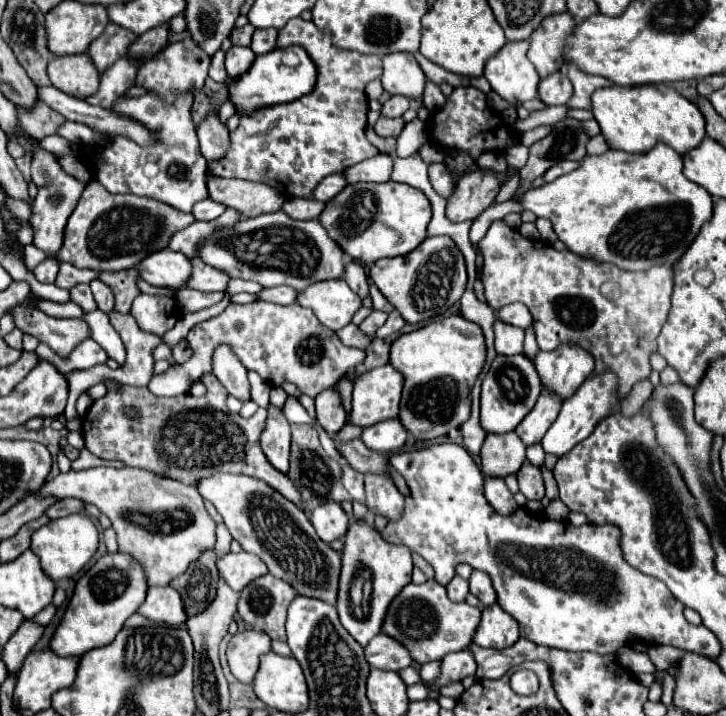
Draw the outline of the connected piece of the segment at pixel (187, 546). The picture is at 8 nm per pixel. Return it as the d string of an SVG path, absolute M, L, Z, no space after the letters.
M90 468L70 470L48 480L38 492L40 496L80 498L100 508L112 522L118 536L118 550L130 554L142 568L148 586L168 586L176 576L184 574L202 552L216 546L216 522L204 508L204 500L196 486L178 484L164 476L140 468Z

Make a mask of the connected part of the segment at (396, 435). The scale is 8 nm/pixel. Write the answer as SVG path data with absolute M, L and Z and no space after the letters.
M384 420L380 424L368 426L362 432L362 442L366 448L376 452L398 452L406 442L406 432L400 420Z

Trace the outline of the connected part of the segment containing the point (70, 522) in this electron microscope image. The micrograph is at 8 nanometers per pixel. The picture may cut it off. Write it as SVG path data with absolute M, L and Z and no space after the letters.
M70 514L64 518L50 520L46 526L38 528L32 534L32 544L30 544L30 550L40 558L44 574L48 574L48 578L54 582L78 574L94 556L96 548L98 548L98 530L86 514Z

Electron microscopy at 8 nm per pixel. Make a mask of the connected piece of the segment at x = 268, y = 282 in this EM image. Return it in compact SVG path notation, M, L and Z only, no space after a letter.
M278 210L278 212L270 212L270 214L260 214L256 218L248 218L242 220L240 224L236 224L236 228L232 230L220 230L218 234L210 236L206 240L206 244L200 248L198 256L216 266L216 268L224 268L232 278L244 278L244 280L254 280L264 284L266 288L270 286L292 286L298 292L306 290L308 286L312 286L314 282L322 282L322 280L338 280L344 274L344 252L342 248L328 236L326 228L320 224L320 220L294 220L290 218L286 212Z

